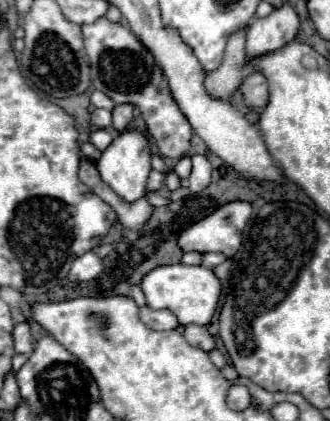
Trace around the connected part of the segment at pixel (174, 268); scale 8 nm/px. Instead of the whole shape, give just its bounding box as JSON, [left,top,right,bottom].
[141,263,221,325]

